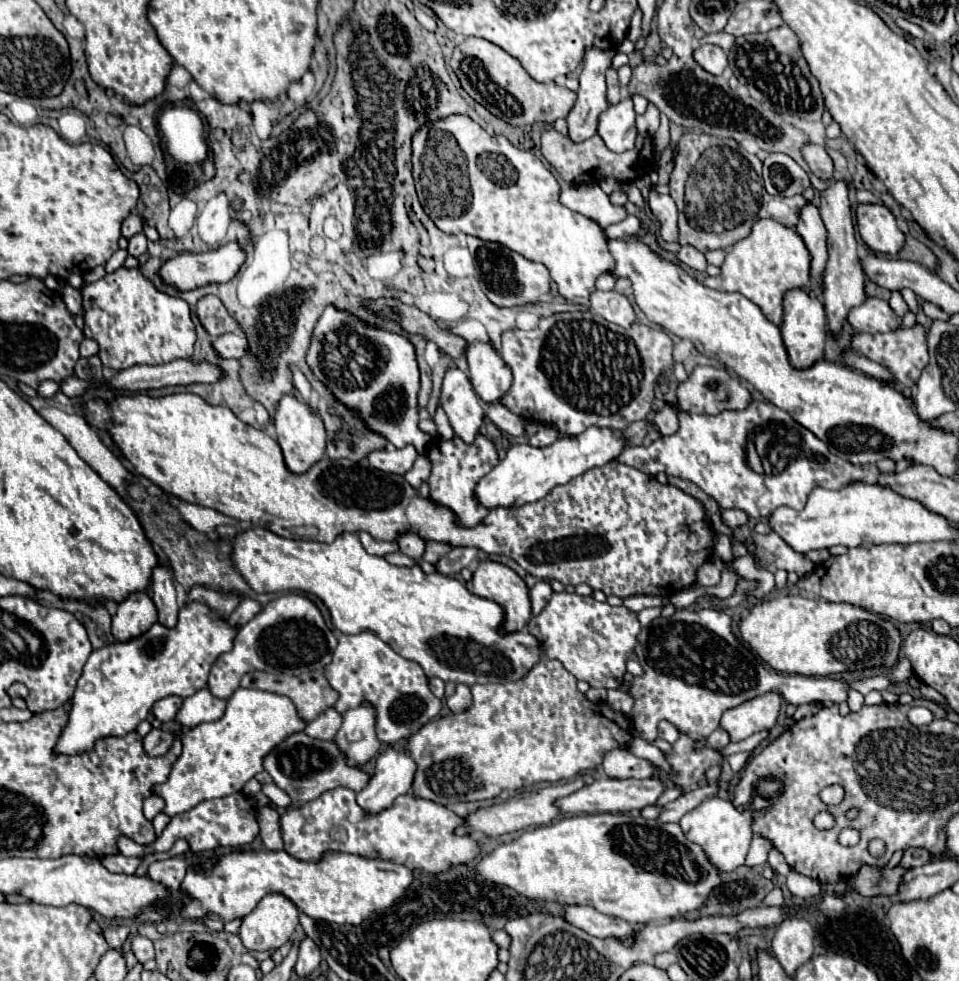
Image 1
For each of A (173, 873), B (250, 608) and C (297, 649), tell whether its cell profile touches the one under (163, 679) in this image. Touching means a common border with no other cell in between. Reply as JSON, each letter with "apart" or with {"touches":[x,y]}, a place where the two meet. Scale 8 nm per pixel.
{"A":"apart","B":{"touches":[231,622]},"C":{"touches":[222,654]}}

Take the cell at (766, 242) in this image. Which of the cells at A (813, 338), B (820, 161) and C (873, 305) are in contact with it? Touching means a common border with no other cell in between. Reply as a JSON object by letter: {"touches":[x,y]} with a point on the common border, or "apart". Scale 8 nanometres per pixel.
{"A":{"touches":[782,301]},"B":"apart","C":"apart"}

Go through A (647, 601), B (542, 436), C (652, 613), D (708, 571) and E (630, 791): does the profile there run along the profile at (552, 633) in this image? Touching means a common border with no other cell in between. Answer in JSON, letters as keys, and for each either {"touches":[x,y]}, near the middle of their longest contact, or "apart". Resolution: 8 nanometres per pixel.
{"A":{"touches":[629,609]},"B":"apart","C":{"touches":[638,620]},"D":"apart","E":"apart"}

